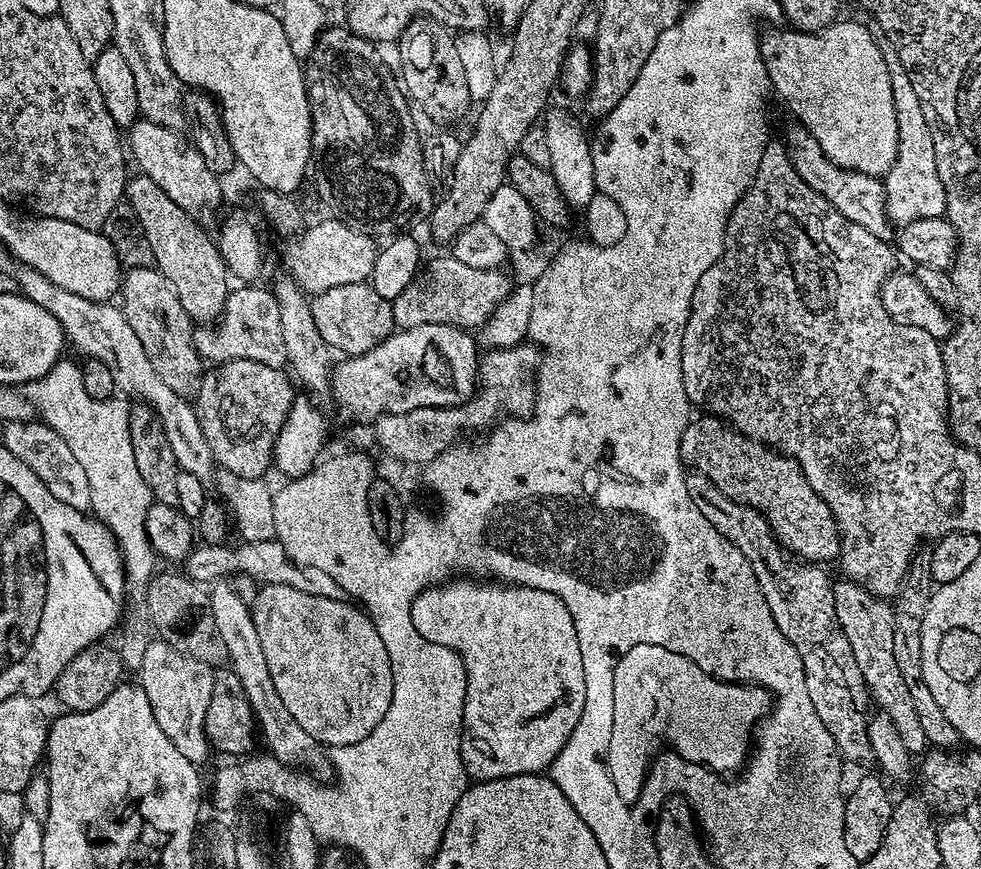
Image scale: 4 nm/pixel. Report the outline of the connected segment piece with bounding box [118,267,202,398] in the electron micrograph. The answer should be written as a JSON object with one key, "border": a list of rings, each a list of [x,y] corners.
{"border":[[[156,267],[130,268],[123,273],[121,279],[118,304],[126,322],[130,322],[134,334],[138,334],[142,350],[146,350],[146,358],[150,358],[162,382],[166,382],[174,394],[185,398],[195,397],[196,391],[200,389],[202,361],[194,350],[194,322],[186,310],[182,310],[182,302],[178,302],[174,286],[170,286],[170,282]]]}

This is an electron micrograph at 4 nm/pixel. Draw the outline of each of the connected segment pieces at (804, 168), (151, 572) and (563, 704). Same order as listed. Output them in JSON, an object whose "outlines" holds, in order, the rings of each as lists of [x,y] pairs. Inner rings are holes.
{"outlines":[[[[792,122],[792,125],[782,133],[782,139],[787,145],[794,170],[798,170],[798,174],[804,179],[806,186],[810,186],[810,190],[822,194],[822,198],[826,198],[826,202],[830,202],[830,206],[834,206],[834,210],[842,214],[842,218],[850,218],[854,226],[870,230],[874,238],[887,241],[893,239],[894,225],[889,220],[886,210],[883,179],[849,168],[840,168],[834,162],[830,162],[830,158],[822,154],[822,146],[818,146],[818,142],[814,142],[812,135],[798,122]]],[[[61,358],[46,374],[29,380],[23,385],[22,393],[29,400],[35,415],[62,434],[74,458],[78,458],[90,482],[91,511],[97,520],[103,521],[111,530],[120,547],[126,584],[131,595],[127,597],[127,611],[119,629],[118,651],[125,669],[139,669],[142,654],[146,654],[146,646],[154,636],[148,622],[148,609],[144,607],[144,593],[158,571],[158,557],[146,534],[146,514],[154,501],[150,486],[142,482],[142,474],[138,474],[138,466],[134,462],[134,446],[130,442],[129,401],[124,398],[90,398],[90,394],[86,394],[86,389],[82,387],[80,364],[68,358]]],[[[453,578],[443,584],[422,589],[418,598],[414,598],[410,618],[414,630],[418,630],[418,634],[422,634],[426,642],[453,648],[462,658],[468,671],[466,702],[464,703],[464,730],[460,734],[460,753],[469,777],[479,782],[522,774],[540,774],[551,769],[554,758],[558,758],[562,746],[566,746],[570,734],[574,734],[574,726],[578,726],[578,718],[582,718],[586,706],[586,670],[582,670],[582,650],[578,646],[578,630],[574,630],[574,618],[570,618],[570,610],[566,610],[566,602],[562,602],[558,594],[550,594],[550,590],[534,590],[530,586],[521,584],[481,582],[476,578]]]]}

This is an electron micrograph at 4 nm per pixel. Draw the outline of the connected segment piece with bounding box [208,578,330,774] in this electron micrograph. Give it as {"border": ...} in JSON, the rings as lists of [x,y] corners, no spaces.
{"border":[[[217,579],[208,593],[210,610],[214,610],[214,626],[218,626],[218,638],[226,645],[228,655],[227,667],[238,674],[238,682],[242,682],[242,690],[246,690],[246,698],[250,698],[252,712],[256,716],[259,735],[268,743],[267,751],[286,765],[317,774],[330,764],[325,749],[316,743],[298,722],[294,722],[290,710],[279,696],[274,686],[274,678],[270,678],[270,670],[266,666],[266,653],[262,650],[262,641],[258,639],[258,630],[254,626],[252,609],[249,601],[238,596],[235,586],[227,579]]]}

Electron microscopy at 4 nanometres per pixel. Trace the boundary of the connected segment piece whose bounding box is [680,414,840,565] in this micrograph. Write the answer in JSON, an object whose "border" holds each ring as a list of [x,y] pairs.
{"border":[[[707,414],[697,415],[686,426],[680,443],[680,459],[689,469],[700,472],[706,477],[719,492],[726,494],[726,498],[758,509],[771,526],[780,547],[785,548],[793,556],[819,565],[823,565],[824,560],[835,561],[839,557],[840,531],[834,514],[830,514],[830,506],[826,506],[826,502],[822,502],[822,498],[814,494],[810,482],[806,482],[806,474],[802,474],[796,460],[791,460],[784,453],[777,452],[774,448],[767,448],[765,444],[759,444],[756,440],[751,440],[749,436],[744,436],[736,428],[728,427],[717,416]]]}

